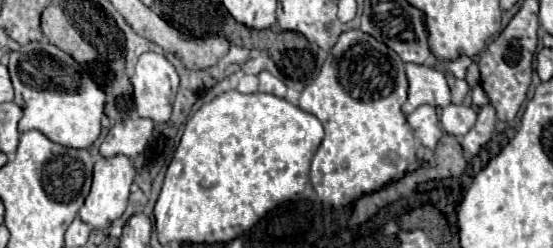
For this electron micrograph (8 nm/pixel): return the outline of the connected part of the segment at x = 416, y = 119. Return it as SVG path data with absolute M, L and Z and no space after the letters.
M421 105L417 111L413 111L409 117L411 129L415 133L415 137L427 147L427 149L435 149L437 141L443 135L441 123L439 123L439 115L437 109L433 105Z

